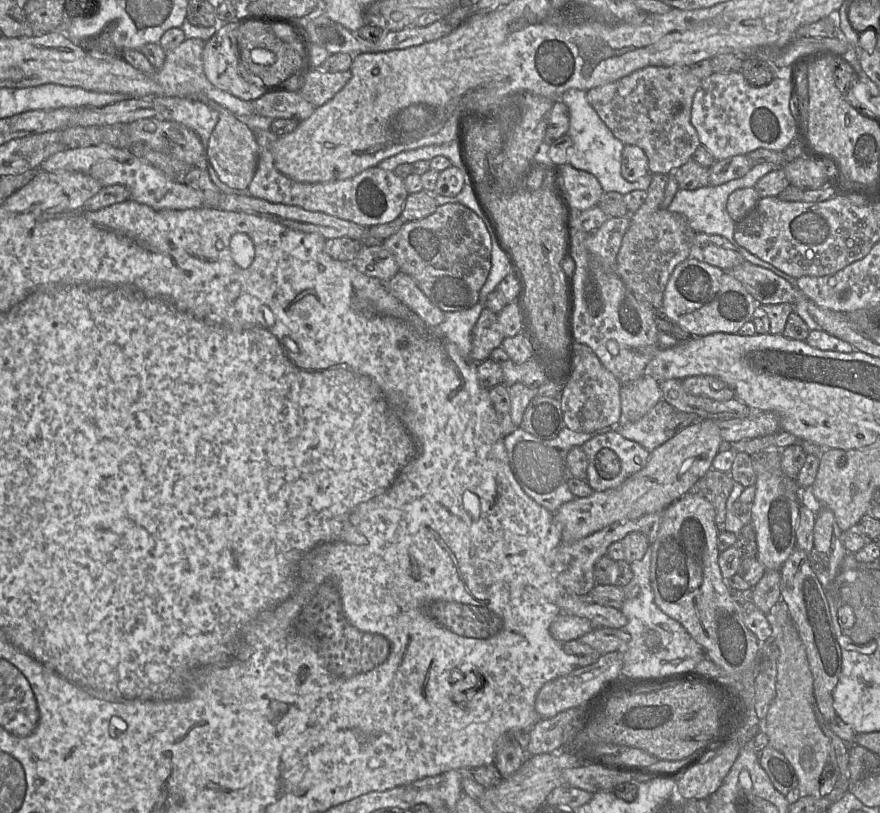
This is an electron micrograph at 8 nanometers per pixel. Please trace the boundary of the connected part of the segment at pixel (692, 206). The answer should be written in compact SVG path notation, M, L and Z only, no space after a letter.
M760 163L760 164L754 165L750 169L750 171L748 171L748 173L744 175L743 177L728 181L718 186L707 185L707 186L698 188L696 190L679 189L677 194L673 198L670 206L668 207L668 209L671 212L680 213L683 216L685 216L690 227L696 233L713 234L713 235L720 235L722 237L725 237L731 242L735 250L743 256L745 261L750 262L751 264L760 266L762 268L765 268L767 270L770 270L776 273L777 275L780 274L783 277L785 277L789 283L790 282L796 283L796 278L780 271L779 269L774 267L772 264L761 260L760 258L753 255L747 249L740 246L736 242L734 238L736 222L730 217L726 208L728 197L733 191L737 189L741 189L741 188L754 188L754 186L763 176L775 170L776 168L782 167L782 166L783 165L775 165L773 163Z

